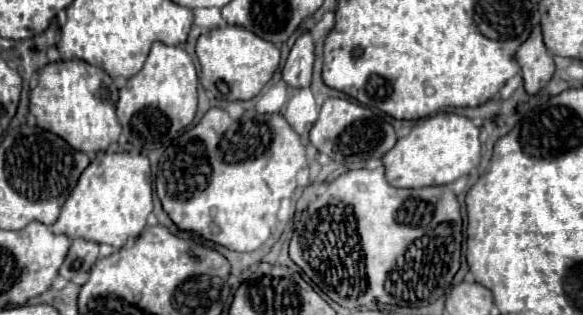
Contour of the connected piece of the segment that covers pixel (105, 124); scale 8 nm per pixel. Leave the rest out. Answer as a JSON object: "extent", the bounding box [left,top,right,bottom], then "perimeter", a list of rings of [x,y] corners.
{"extent":[30,59,122,153],"perimeter":[[[80,59],[48,63],[40,71],[38,87],[30,93],[30,113],[36,117],[38,127],[62,137],[82,153],[106,151],[108,145],[118,141],[122,127],[116,117],[116,103],[118,87],[110,75]]]}

